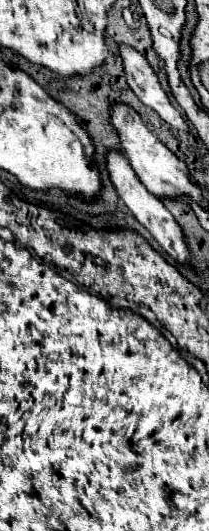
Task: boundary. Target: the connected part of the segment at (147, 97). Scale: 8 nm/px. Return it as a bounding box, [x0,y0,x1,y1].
[121,45,189,133]

